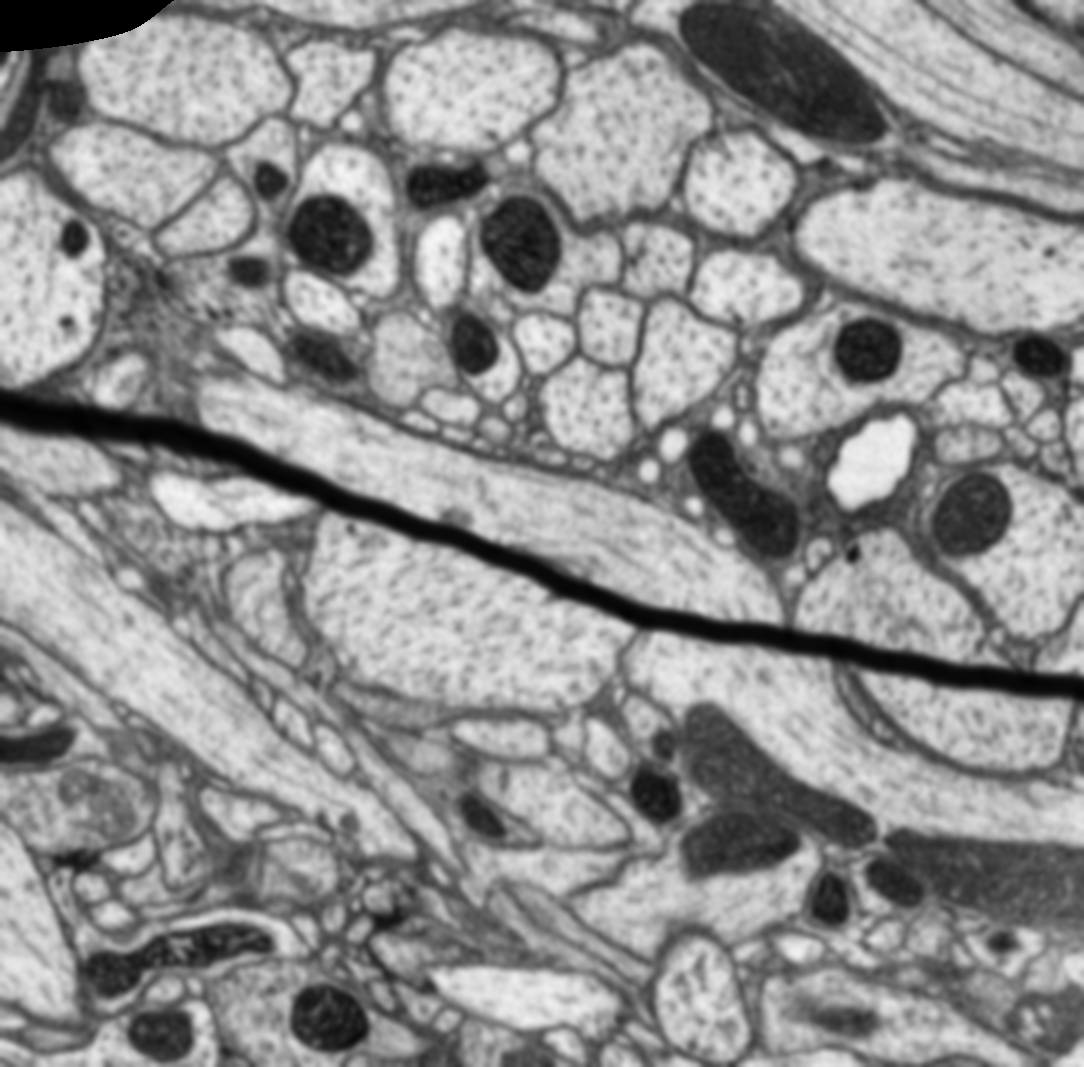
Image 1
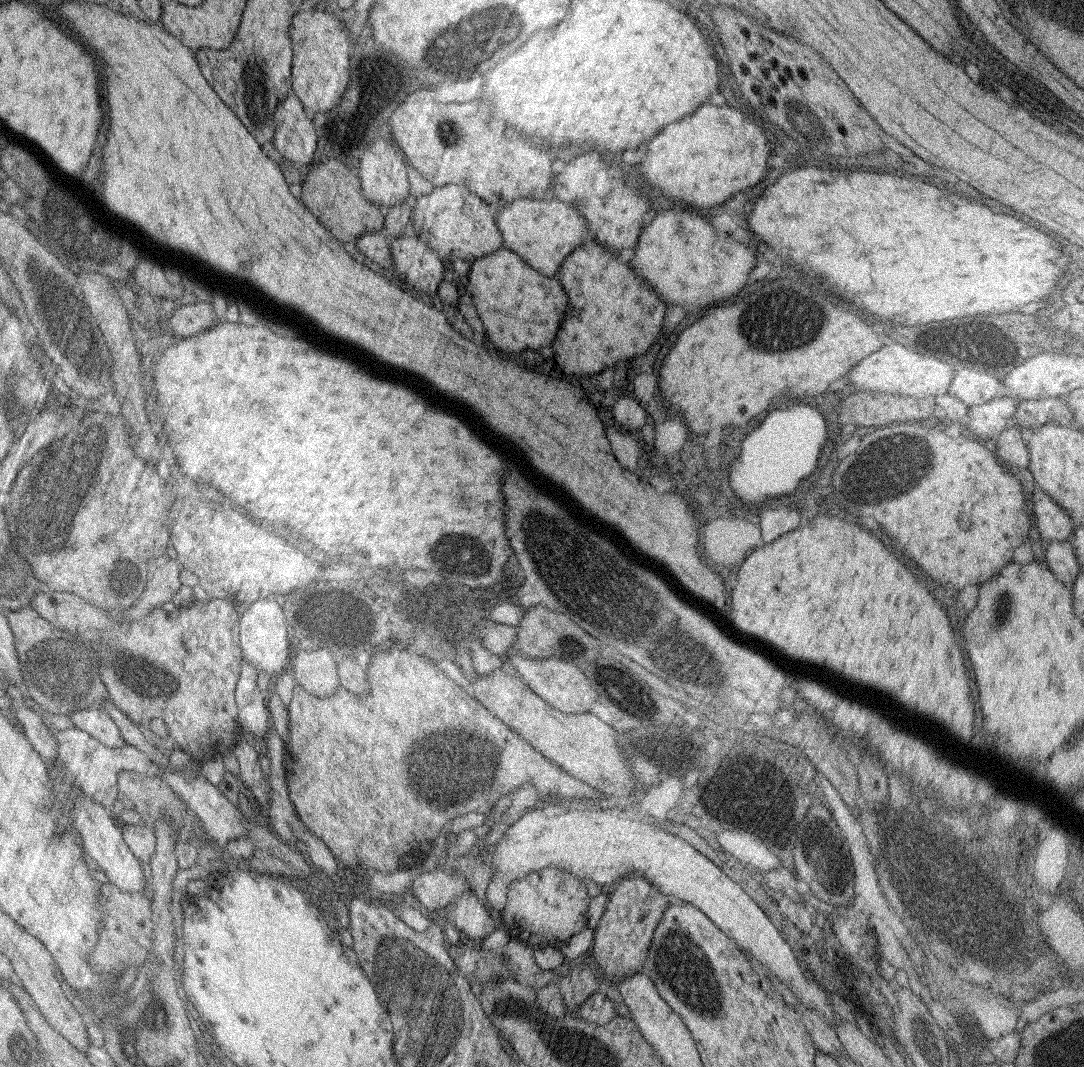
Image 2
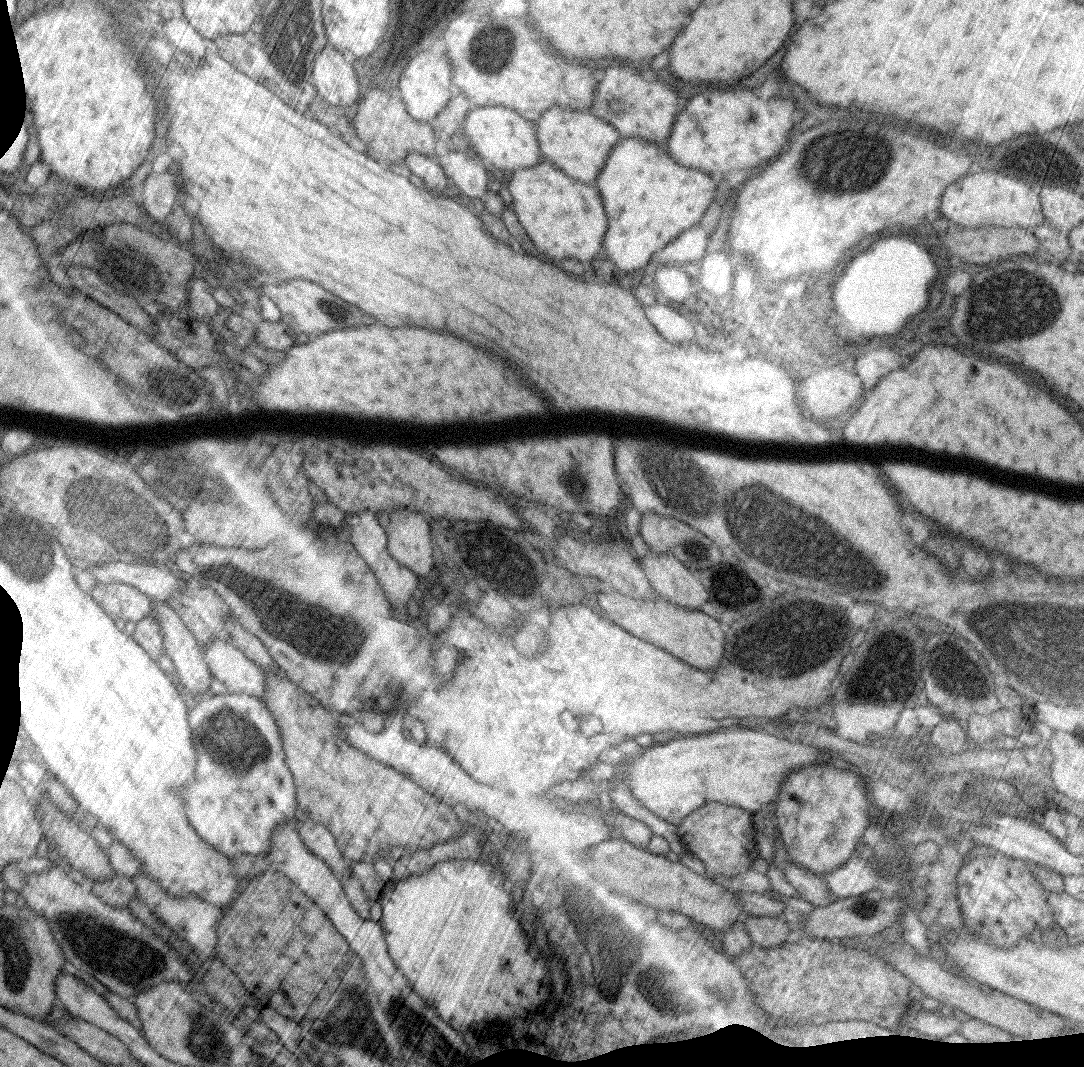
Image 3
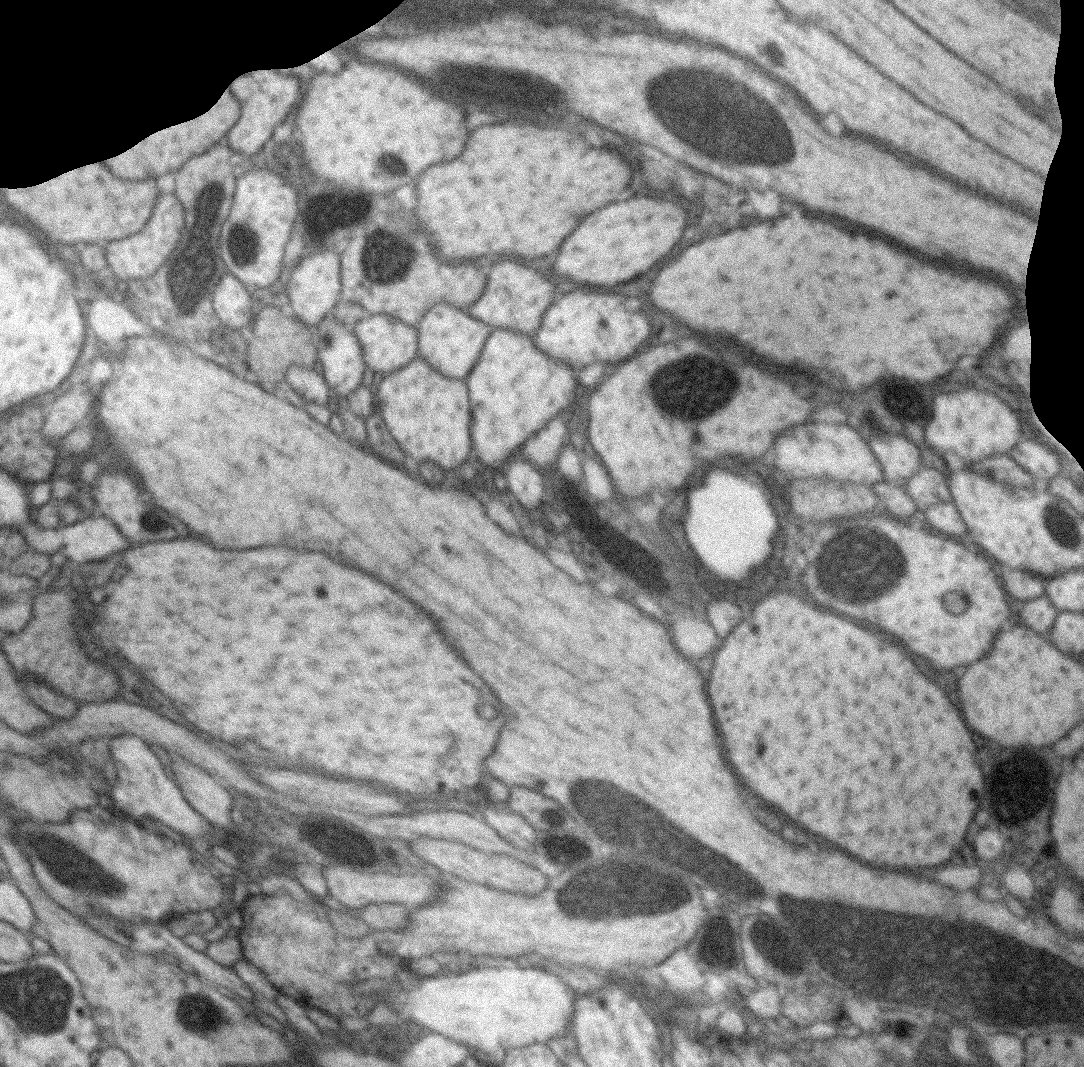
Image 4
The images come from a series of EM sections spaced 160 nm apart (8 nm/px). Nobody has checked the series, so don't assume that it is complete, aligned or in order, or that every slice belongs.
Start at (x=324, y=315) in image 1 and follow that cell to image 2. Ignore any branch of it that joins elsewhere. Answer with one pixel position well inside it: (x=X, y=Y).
(x=295, y=138)

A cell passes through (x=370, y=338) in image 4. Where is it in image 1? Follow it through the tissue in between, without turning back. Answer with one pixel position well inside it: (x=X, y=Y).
(x=544, y=344)

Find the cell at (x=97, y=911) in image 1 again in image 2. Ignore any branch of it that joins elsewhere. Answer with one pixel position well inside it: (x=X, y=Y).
(x=96, y=723)

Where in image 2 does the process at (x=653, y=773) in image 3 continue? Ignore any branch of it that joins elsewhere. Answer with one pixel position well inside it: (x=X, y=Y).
(x=598, y=847)

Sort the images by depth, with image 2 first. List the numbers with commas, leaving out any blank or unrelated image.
2, 3, 4, 1

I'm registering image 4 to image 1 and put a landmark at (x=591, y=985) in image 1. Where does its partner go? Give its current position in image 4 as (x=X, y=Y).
(x=498, y=984)

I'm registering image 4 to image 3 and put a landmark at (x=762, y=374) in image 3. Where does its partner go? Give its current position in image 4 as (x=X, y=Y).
(x=630, y=623)

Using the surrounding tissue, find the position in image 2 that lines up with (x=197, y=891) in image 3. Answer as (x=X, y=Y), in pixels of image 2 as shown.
(x=28, y=887)

